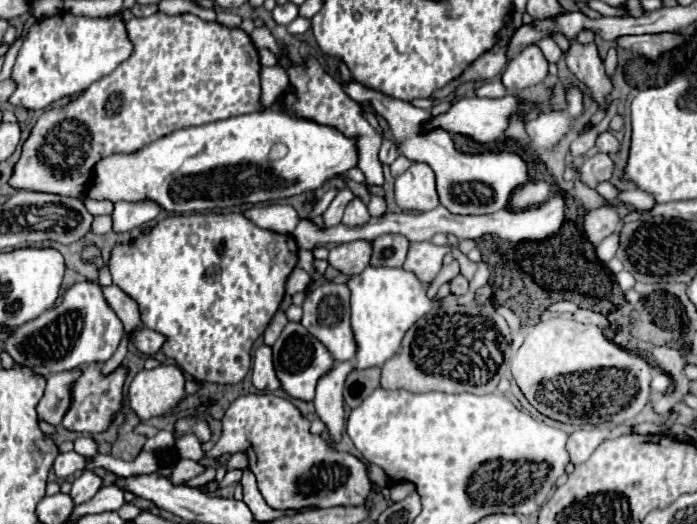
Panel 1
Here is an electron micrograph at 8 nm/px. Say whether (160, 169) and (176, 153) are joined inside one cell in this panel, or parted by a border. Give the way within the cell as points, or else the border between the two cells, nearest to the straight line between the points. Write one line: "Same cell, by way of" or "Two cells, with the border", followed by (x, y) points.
Same cell, by way of (166, 161)

